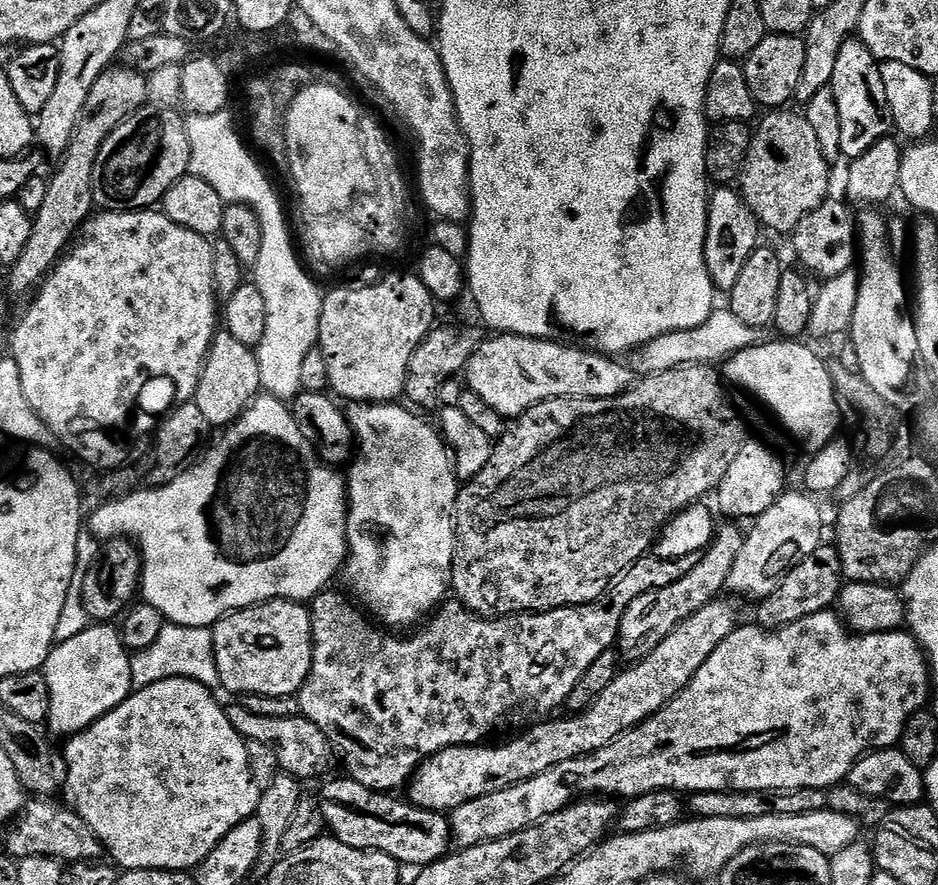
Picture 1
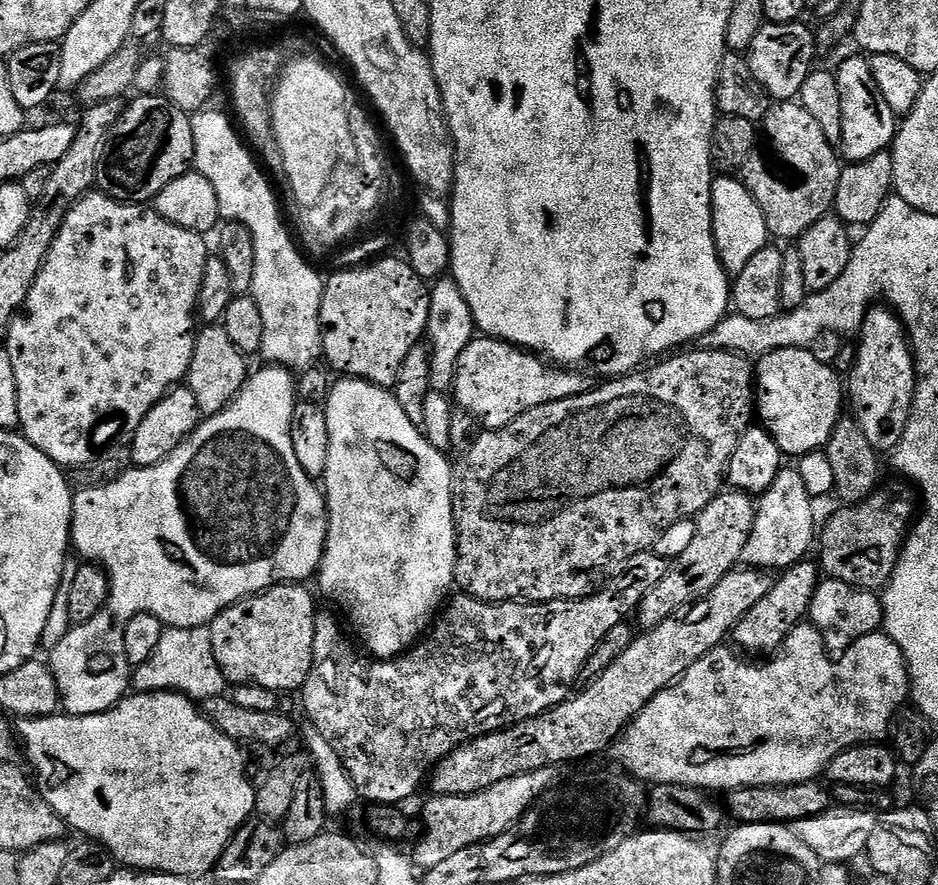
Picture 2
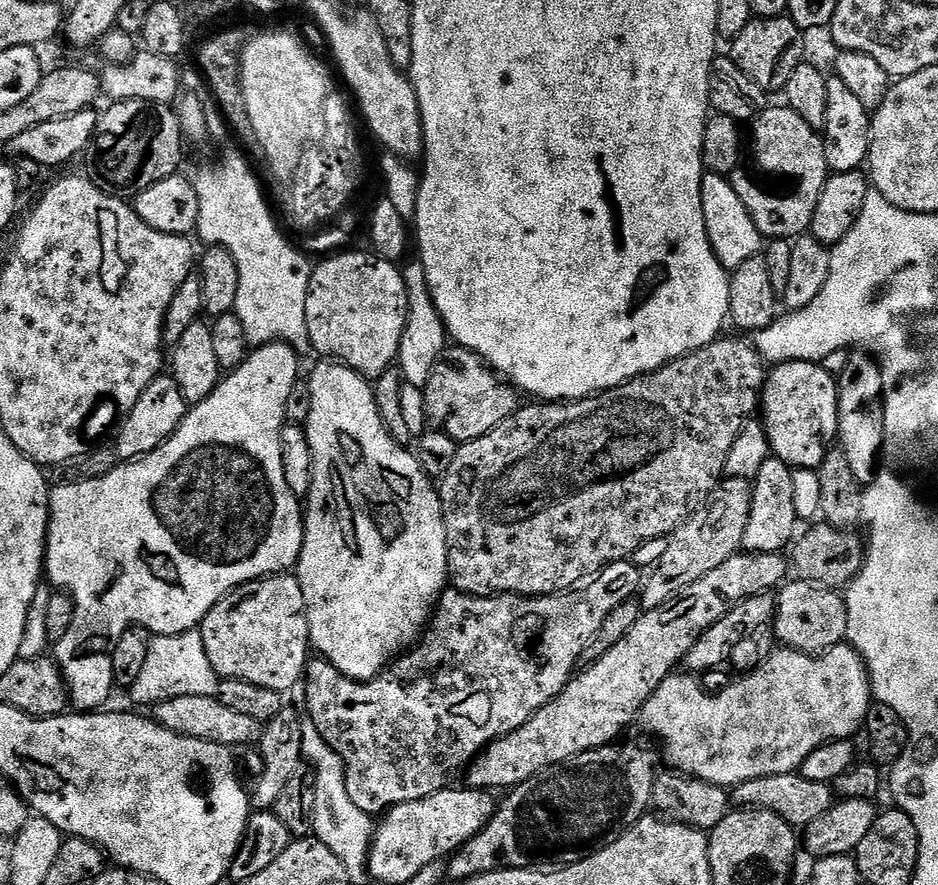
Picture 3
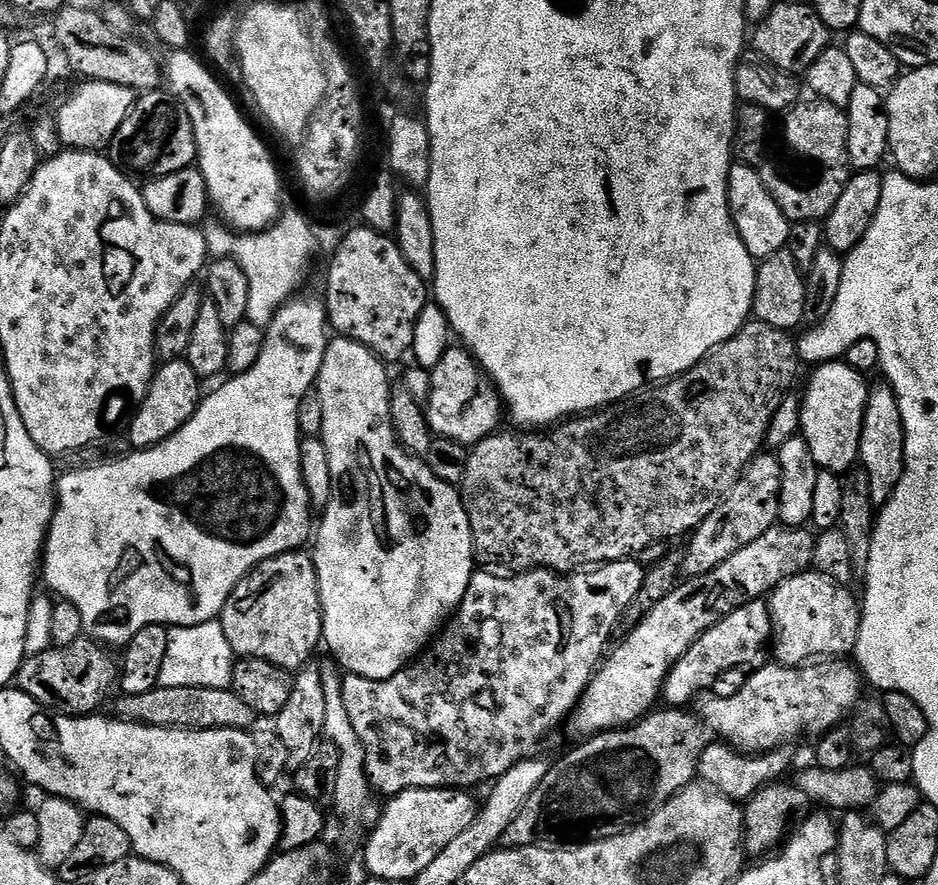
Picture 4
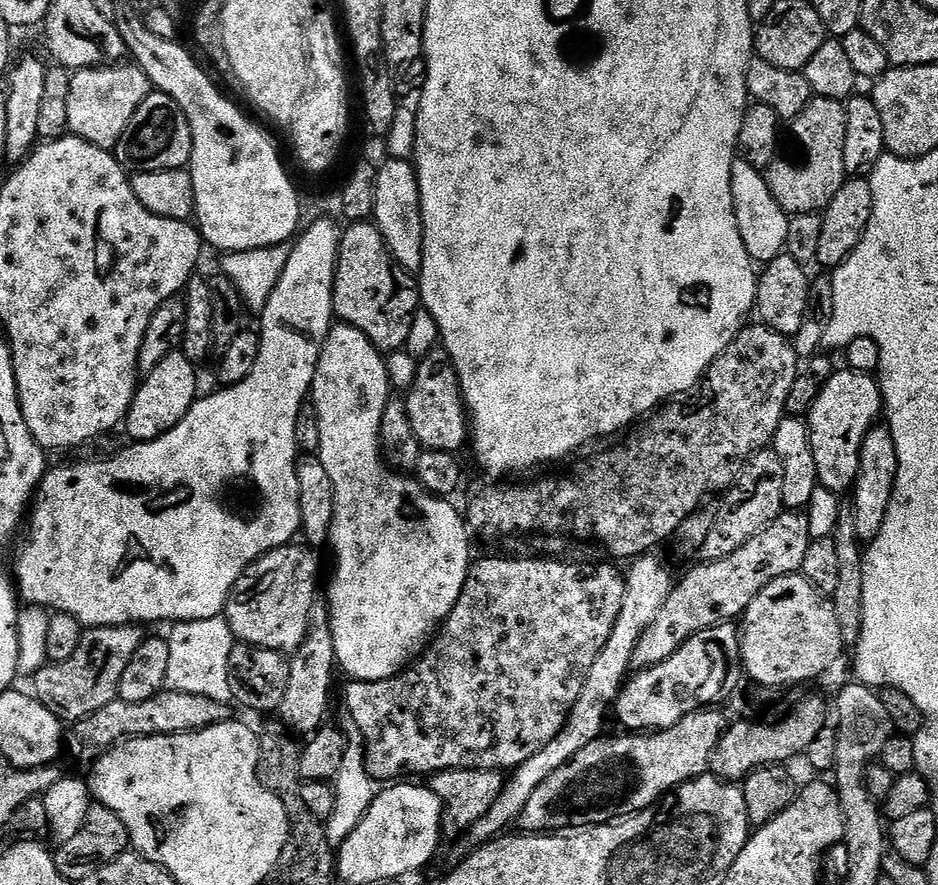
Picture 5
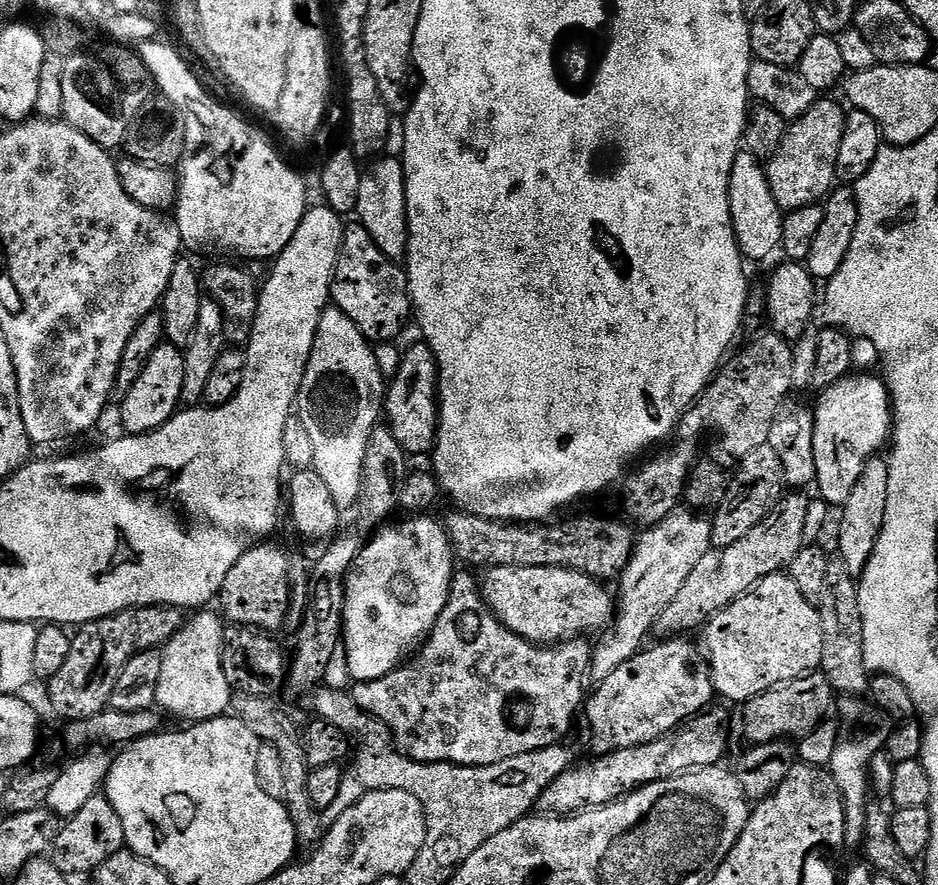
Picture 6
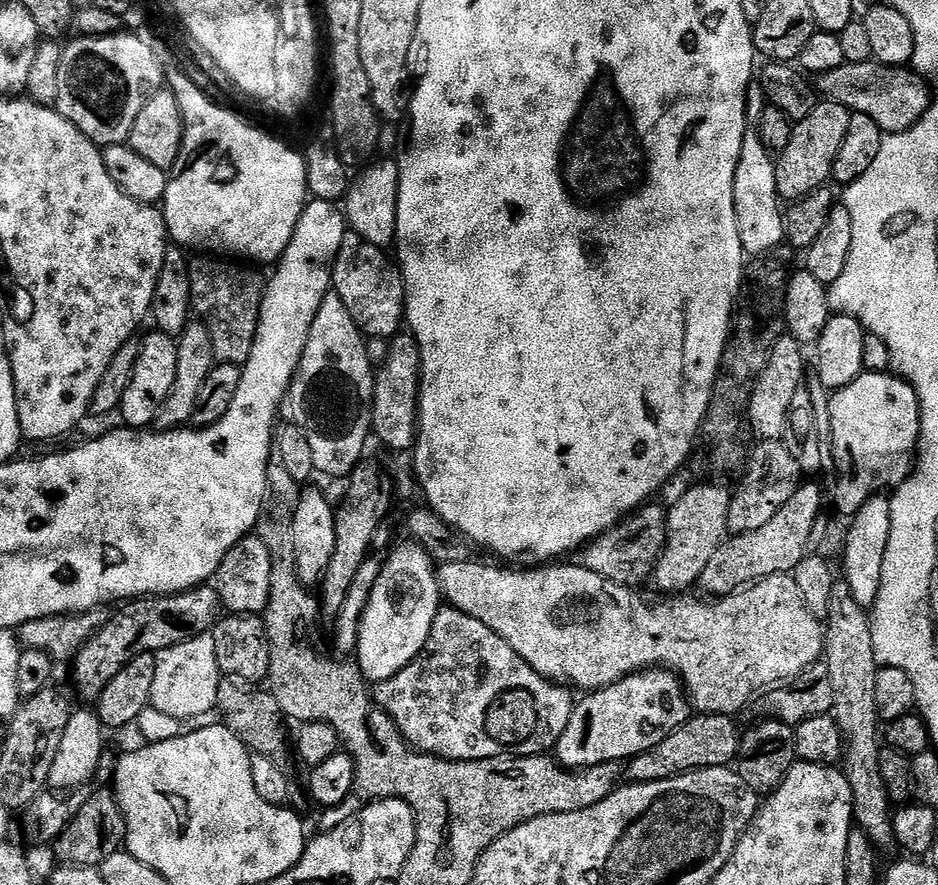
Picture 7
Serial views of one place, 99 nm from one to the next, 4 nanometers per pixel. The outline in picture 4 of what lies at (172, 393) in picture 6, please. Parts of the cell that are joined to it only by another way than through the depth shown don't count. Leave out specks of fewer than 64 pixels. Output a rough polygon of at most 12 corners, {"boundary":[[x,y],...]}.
{"boundary":[[187,362],[157,367],[127,425],[132,448],[170,438],[196,413]]}

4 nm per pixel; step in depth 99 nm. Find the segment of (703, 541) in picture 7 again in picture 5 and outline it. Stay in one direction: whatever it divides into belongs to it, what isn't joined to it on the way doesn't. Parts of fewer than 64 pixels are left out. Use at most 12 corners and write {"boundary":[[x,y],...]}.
{"boundary":[[655,555],[631,561],[612,632],[566,722],[511,771],[470,829],[475,850],[517,821],[530,795],[599,739],[642,634],[672,593]]}

